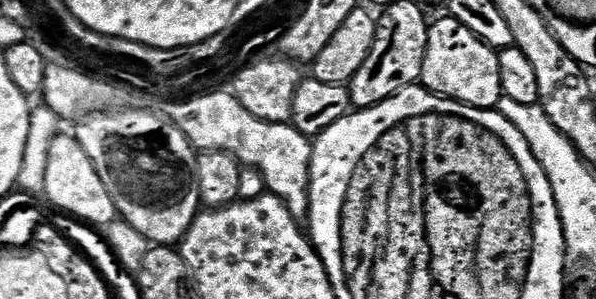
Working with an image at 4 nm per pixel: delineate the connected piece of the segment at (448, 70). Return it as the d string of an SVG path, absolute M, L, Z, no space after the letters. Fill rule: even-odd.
M442 17L430 24L429 45L425 49L425 65L423 66L422 86L434 95L442 95L445 99L456 99L470 107L495 109L503 99L501 89L501 69L496 48L485 45L461 21L450 17Z

